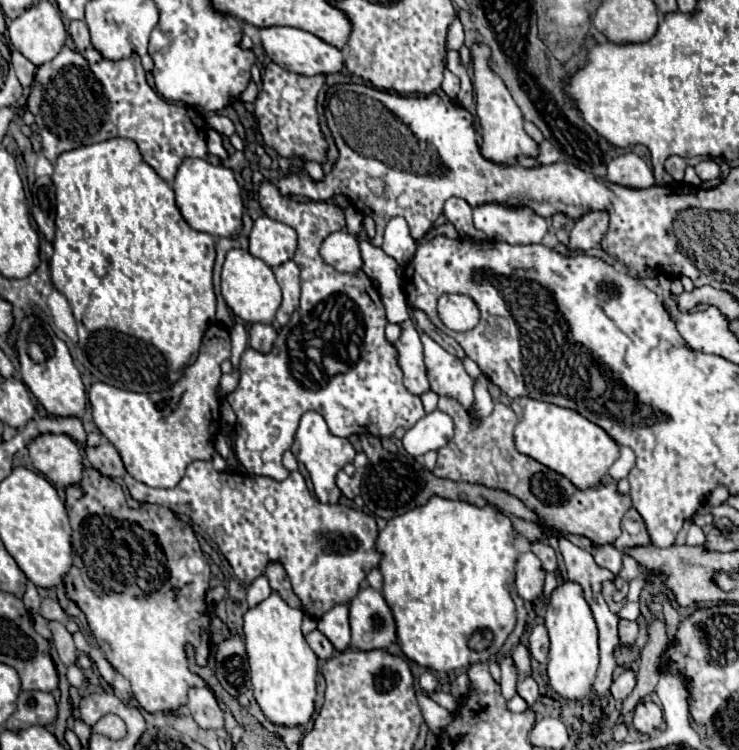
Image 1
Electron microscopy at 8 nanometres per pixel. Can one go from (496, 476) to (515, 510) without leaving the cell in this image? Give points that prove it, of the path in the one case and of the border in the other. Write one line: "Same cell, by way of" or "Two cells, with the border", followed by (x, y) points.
Two cells, with the border (457, 482), (483, 484), (488, 488), (497, 488), (509, 492), (511, 495), (519, 498), (532, 512), (536, 513), (541, 527), (547, 531)

